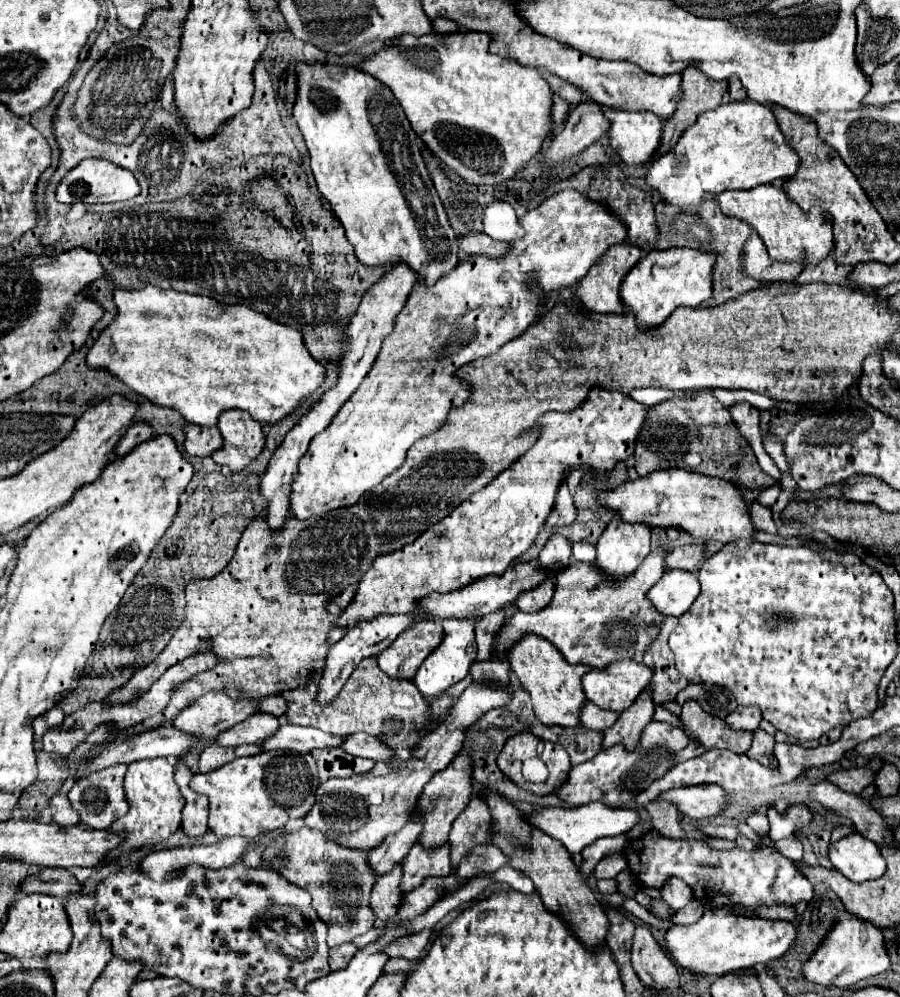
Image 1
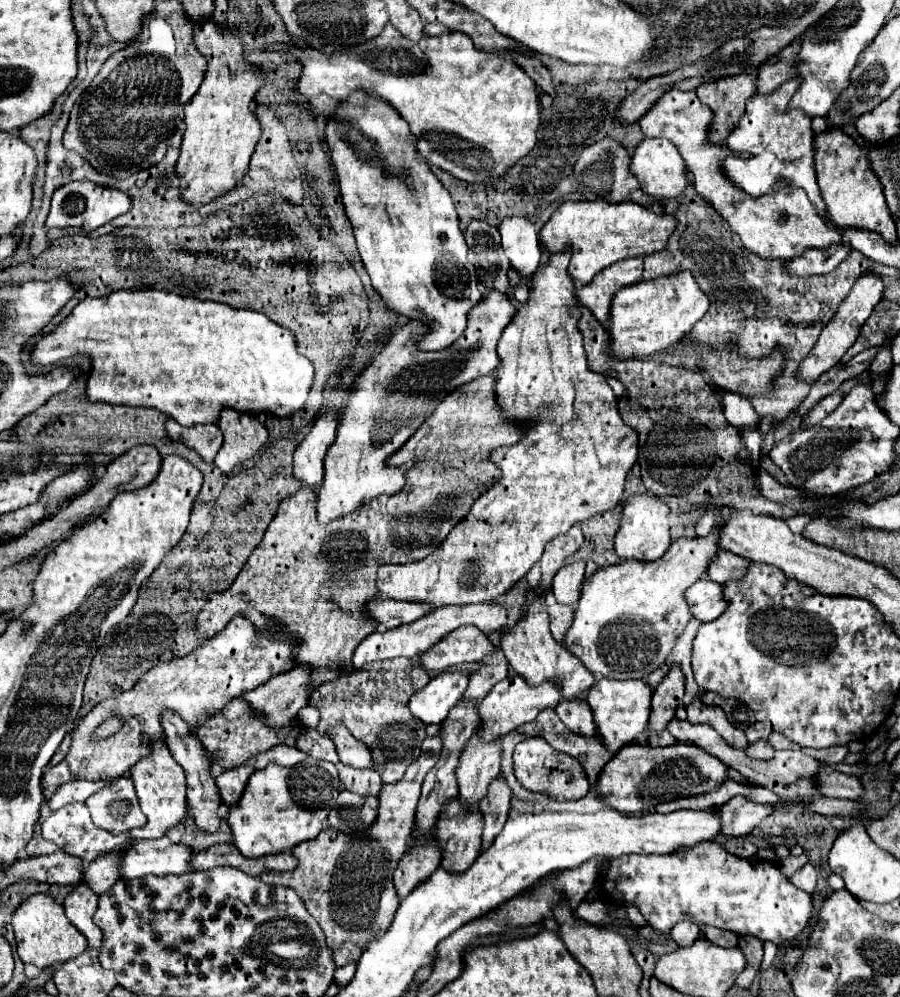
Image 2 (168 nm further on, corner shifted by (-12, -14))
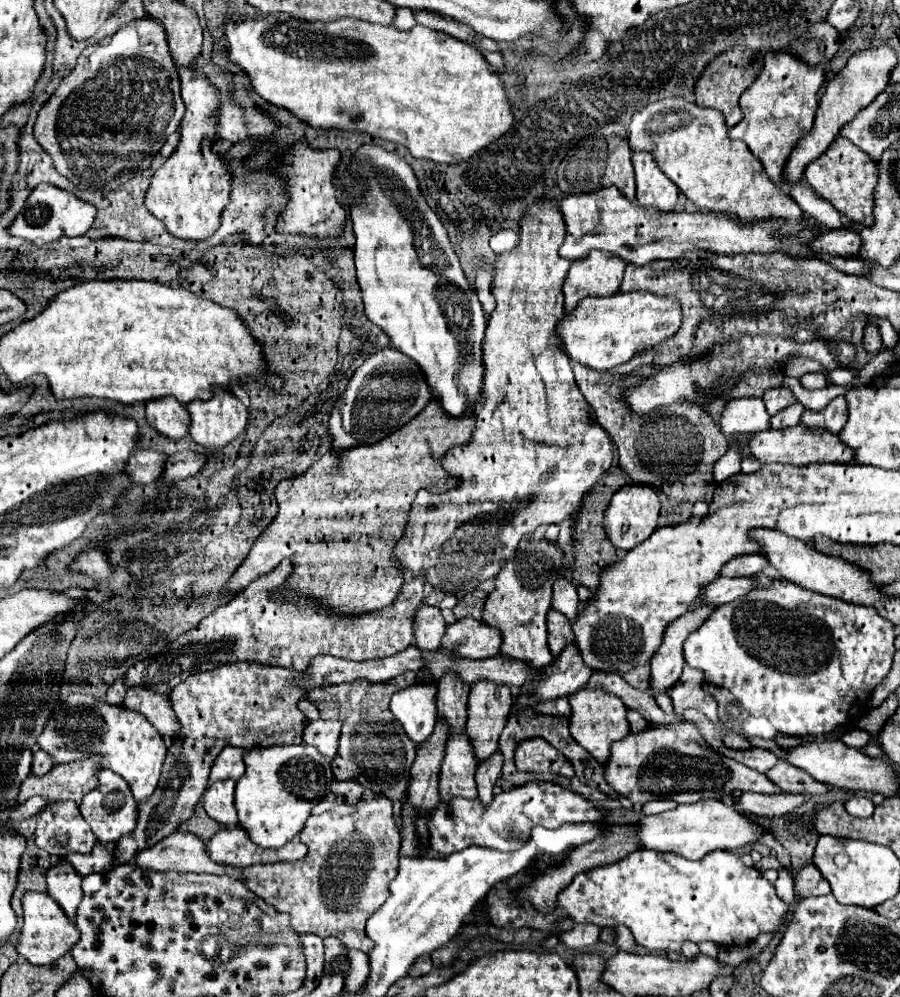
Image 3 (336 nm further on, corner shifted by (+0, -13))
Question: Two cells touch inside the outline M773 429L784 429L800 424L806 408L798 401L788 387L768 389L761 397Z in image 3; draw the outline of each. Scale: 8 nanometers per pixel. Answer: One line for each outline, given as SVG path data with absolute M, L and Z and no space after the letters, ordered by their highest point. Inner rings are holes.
M783 386L768 389L761 399L770 417L777 415L779 411L783 411L785 407L797 400L792 391Z
M800 401L791 403L783 411L779 411L777 415L770 417L770 426L773 429L784 429L785 427L792 427L800 424L802 414L806 412L806 408Z

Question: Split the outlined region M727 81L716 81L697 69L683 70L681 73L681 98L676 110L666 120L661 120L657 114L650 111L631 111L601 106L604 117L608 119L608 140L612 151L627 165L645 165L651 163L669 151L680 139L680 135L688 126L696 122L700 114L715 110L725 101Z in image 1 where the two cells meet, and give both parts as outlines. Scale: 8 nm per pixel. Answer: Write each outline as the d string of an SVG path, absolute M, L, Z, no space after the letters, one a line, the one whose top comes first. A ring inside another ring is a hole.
M691 68L683 70L683 73L681 73L680 101L678 101L675 112L672 113L668 119L663 120L659 146L657 146L657 150L645 166L649 168L656 158L659 158L662 154L669 151L678 142L680 135L687 130L688 126L693 124L693 122L696 122L696 119L699 118L700 114L715 110L720 104L723 104L725 95L727 95L727 89L727 81L713 80L697 69Z
M601 106L608 119L608 140L612 151L627 165L645 165L659 146L663 120L650 111L631 111Z

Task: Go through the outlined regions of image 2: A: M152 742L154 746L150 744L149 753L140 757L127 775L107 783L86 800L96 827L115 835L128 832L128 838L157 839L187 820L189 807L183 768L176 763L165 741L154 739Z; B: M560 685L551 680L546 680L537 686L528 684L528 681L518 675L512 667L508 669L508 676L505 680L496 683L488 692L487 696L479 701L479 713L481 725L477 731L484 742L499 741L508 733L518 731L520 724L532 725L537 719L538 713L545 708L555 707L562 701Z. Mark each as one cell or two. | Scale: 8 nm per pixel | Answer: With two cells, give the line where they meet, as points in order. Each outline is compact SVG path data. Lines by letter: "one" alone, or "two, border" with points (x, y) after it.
A: two, border (128, 774), (132, 780), (141, 812), (146, 819), (142, 826), (128, 832)
B: one

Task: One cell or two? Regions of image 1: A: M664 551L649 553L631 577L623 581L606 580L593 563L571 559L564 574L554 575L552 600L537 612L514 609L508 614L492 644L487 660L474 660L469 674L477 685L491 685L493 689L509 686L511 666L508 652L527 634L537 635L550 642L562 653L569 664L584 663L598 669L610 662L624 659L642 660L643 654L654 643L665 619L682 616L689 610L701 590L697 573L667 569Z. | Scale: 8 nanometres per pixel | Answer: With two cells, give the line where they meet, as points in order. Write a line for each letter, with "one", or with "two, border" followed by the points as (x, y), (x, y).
A: two, border (667, 569), (644, 595), (652, 607), (664, 619)

